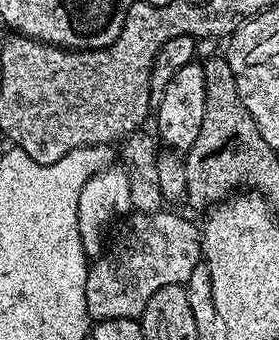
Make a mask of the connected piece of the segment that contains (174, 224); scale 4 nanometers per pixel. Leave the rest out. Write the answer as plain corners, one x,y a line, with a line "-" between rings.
163,209
156,213
134,211
121,220
120,226
113,232
108,246
101,255
93,260
90,276
86,279
86,300
91,320
141,320
148,301
152,301
152,293
164,289
164,285
189,284
192,273
203,262
200,227
197,222
189,223
184,216
173,215
170,211
173,210

